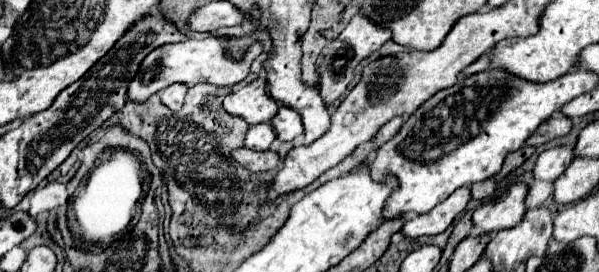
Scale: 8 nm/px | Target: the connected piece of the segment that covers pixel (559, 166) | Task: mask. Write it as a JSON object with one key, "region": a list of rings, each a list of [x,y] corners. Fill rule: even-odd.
{"region":[[[557,146],[551,150],[545,150],[539,154],[535,168],[533,168],[533,176],[535,180],[545,180],[545,182],[555,182],[565,168],[571,164],[573,160],[573,146]]]}

